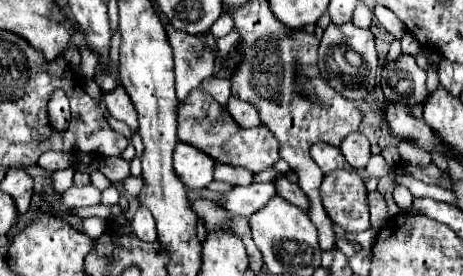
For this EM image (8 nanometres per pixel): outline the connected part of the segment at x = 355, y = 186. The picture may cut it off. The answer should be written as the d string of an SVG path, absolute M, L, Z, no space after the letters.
M334 170L324 176L320 186L322 204L332 222L346 232L364 232L368 228L366 188L356 170Z

